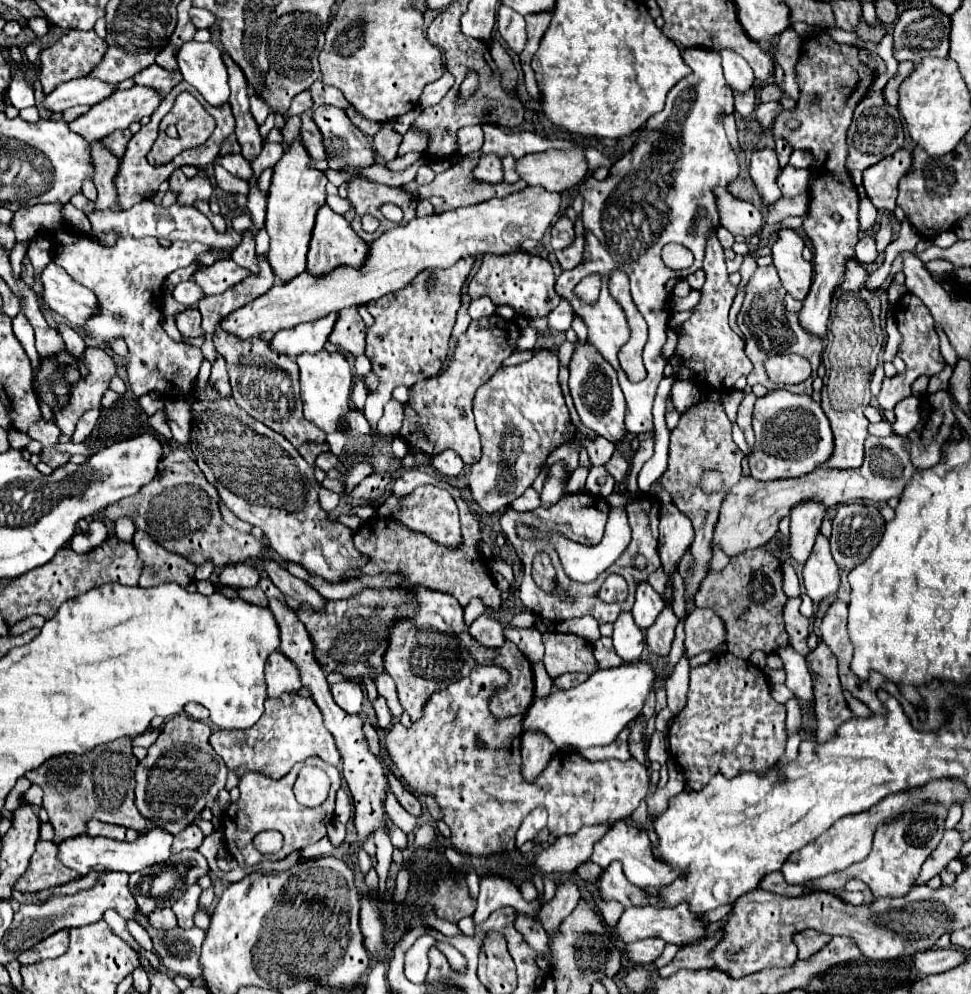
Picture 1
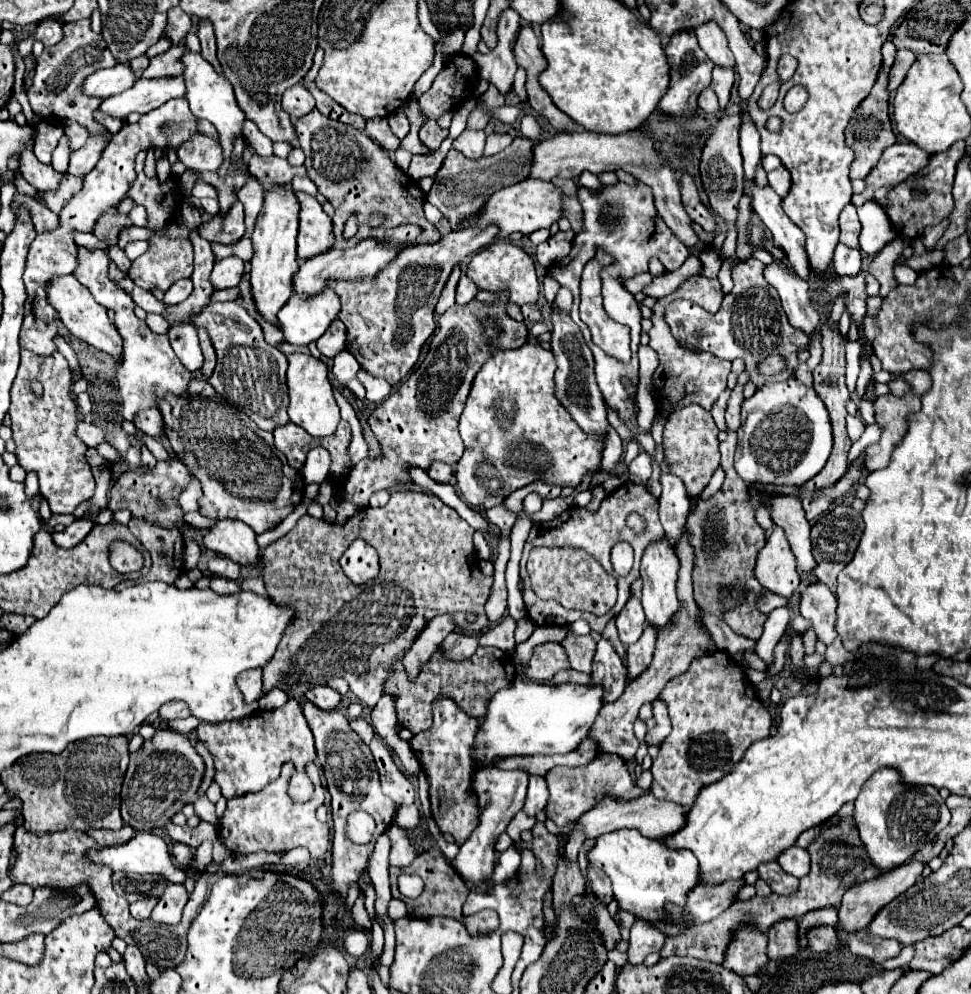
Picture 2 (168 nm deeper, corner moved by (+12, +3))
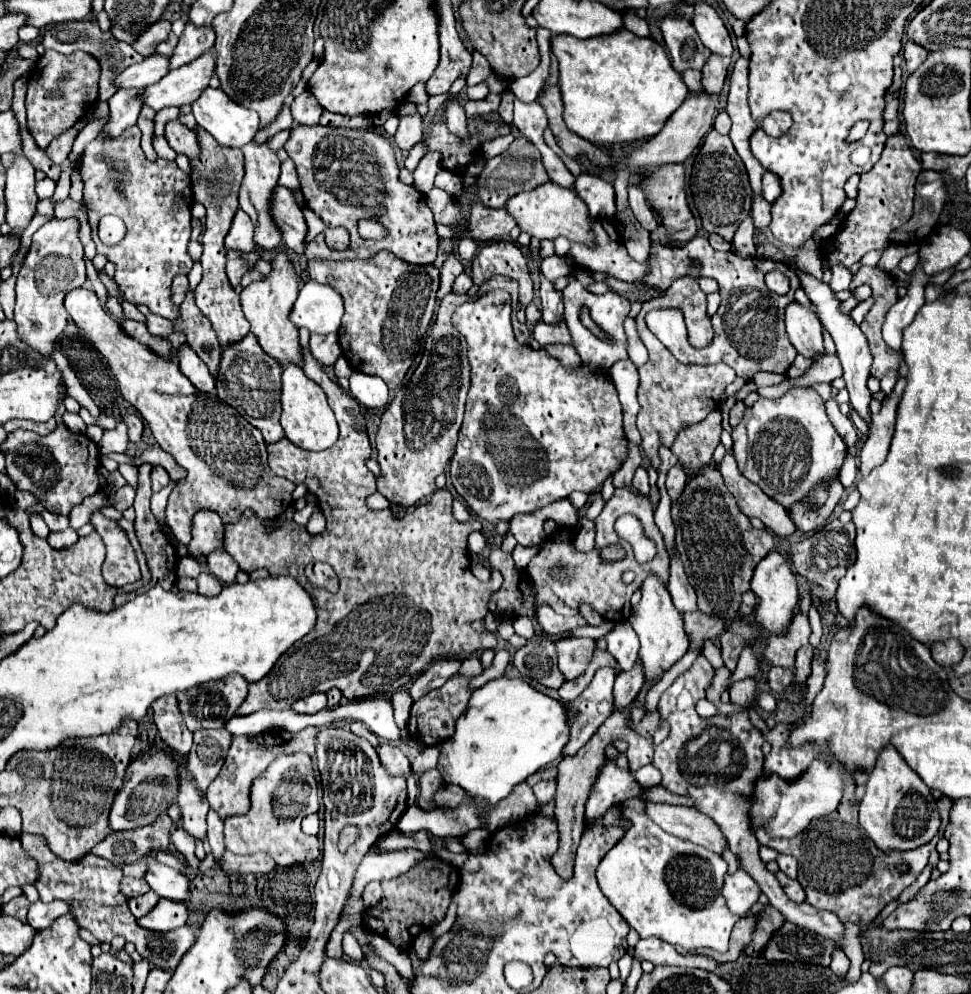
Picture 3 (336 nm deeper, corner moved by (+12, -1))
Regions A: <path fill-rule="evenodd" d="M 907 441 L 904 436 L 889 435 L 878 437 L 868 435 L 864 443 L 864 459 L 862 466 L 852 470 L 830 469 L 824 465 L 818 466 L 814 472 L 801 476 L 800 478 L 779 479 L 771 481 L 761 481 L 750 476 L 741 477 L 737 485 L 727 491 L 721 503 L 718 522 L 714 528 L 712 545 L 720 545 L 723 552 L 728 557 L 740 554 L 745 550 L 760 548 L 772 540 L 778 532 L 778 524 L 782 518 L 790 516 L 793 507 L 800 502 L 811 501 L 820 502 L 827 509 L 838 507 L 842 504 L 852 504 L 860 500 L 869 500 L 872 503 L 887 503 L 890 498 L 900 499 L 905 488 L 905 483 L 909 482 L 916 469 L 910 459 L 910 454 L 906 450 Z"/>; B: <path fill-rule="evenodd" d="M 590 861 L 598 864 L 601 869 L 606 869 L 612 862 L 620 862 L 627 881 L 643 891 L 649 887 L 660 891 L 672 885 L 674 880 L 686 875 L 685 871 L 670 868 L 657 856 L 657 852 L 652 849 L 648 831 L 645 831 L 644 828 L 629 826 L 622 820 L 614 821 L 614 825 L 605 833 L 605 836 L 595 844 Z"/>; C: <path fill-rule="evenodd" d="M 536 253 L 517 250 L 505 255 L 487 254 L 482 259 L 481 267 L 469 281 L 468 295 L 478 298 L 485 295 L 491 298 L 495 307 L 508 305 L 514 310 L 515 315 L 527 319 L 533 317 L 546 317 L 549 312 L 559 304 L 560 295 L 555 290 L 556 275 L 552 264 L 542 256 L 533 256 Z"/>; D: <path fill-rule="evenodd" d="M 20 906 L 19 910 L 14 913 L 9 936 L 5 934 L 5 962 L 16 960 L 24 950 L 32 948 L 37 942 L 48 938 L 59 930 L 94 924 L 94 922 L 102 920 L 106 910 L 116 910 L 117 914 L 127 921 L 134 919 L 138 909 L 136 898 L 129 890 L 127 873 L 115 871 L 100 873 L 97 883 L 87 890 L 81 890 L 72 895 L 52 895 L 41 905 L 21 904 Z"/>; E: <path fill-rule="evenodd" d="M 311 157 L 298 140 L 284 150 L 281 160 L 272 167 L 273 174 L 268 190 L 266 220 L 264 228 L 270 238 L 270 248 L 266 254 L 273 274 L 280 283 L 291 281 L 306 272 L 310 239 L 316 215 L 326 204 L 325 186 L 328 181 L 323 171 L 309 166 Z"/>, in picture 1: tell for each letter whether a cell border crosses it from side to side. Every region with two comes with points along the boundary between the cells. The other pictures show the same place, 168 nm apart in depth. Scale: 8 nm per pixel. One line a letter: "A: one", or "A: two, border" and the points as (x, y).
A: one
B: one
C: one
D: one
E: one

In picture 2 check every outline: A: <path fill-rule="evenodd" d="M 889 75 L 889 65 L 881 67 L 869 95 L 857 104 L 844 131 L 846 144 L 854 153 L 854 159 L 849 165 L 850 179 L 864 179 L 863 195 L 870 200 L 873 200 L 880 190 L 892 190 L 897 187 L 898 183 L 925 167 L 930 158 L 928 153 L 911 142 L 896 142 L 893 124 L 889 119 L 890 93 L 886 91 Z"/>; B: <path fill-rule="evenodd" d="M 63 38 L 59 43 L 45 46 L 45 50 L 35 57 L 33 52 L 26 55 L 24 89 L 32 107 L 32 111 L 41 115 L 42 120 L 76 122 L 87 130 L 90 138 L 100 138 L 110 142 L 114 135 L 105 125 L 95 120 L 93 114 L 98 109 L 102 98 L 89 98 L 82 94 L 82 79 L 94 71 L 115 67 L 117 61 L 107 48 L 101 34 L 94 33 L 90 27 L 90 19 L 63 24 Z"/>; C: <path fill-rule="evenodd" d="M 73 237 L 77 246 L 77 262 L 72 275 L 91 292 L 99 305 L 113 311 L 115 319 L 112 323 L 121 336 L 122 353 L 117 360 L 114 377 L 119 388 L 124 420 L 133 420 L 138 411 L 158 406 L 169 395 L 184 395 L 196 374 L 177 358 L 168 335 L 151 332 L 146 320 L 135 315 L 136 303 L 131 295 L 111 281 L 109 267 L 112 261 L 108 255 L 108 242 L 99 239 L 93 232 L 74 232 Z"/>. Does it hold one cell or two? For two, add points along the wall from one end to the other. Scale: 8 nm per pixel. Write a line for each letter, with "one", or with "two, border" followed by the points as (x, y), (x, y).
A: two, border (896, 142), (890, 144), (880, 154), (872, 168), (864, 176), (864, 179)
B: two, border (36, 58), (31, 86), (26, 90)
C: two, border (76, 245), (82, 244), (88, 248), (101, 248), (107, 252)

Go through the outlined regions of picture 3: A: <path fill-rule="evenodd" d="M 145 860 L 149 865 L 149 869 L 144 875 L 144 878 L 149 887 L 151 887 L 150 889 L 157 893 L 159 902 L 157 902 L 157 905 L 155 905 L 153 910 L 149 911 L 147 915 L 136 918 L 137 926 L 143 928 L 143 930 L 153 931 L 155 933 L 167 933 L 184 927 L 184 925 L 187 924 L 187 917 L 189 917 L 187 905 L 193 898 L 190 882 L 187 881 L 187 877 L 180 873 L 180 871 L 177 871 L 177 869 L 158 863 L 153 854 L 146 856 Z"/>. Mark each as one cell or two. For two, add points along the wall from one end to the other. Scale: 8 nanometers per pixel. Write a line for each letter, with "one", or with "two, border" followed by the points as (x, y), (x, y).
A: two, border (159, 898), (182, 902), (186, 905)

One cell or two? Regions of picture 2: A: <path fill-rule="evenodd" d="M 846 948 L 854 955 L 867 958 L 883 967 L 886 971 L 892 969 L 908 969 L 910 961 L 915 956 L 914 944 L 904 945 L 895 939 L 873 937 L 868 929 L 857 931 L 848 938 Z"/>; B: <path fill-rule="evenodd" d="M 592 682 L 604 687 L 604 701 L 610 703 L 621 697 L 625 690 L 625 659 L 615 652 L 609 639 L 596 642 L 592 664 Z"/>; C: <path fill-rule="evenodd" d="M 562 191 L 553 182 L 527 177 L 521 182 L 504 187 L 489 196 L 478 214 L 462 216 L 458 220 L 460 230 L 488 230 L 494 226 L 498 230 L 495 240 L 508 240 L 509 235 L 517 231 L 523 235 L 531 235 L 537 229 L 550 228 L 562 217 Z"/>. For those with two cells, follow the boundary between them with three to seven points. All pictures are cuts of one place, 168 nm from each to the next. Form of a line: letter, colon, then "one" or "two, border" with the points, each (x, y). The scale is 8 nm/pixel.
A: two, border (904, 946), (896, 956), (888, 958), (879, 964)
B: one
C: one

